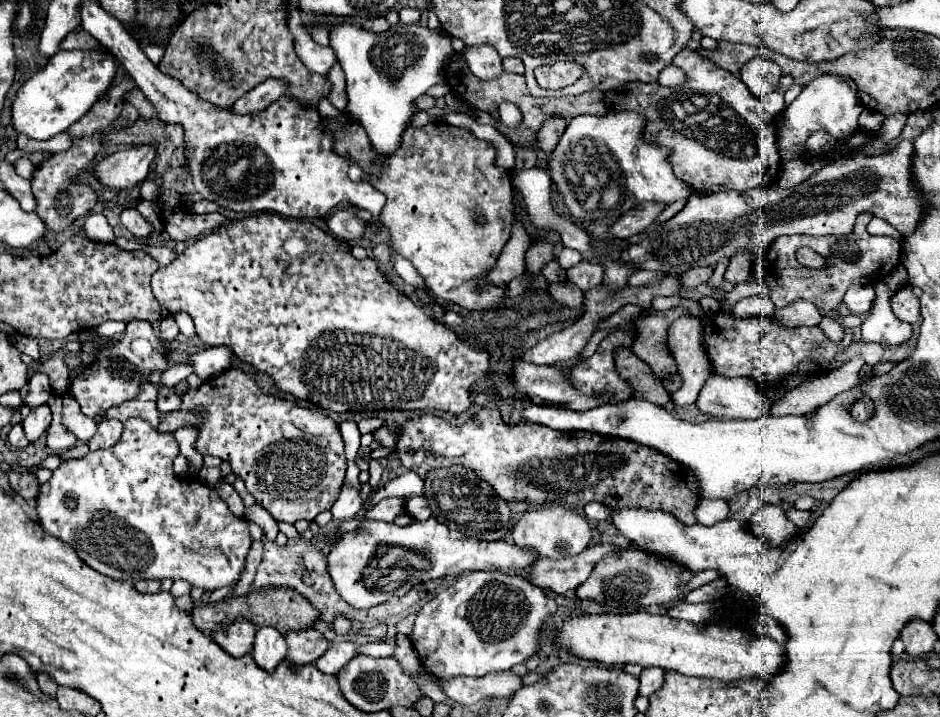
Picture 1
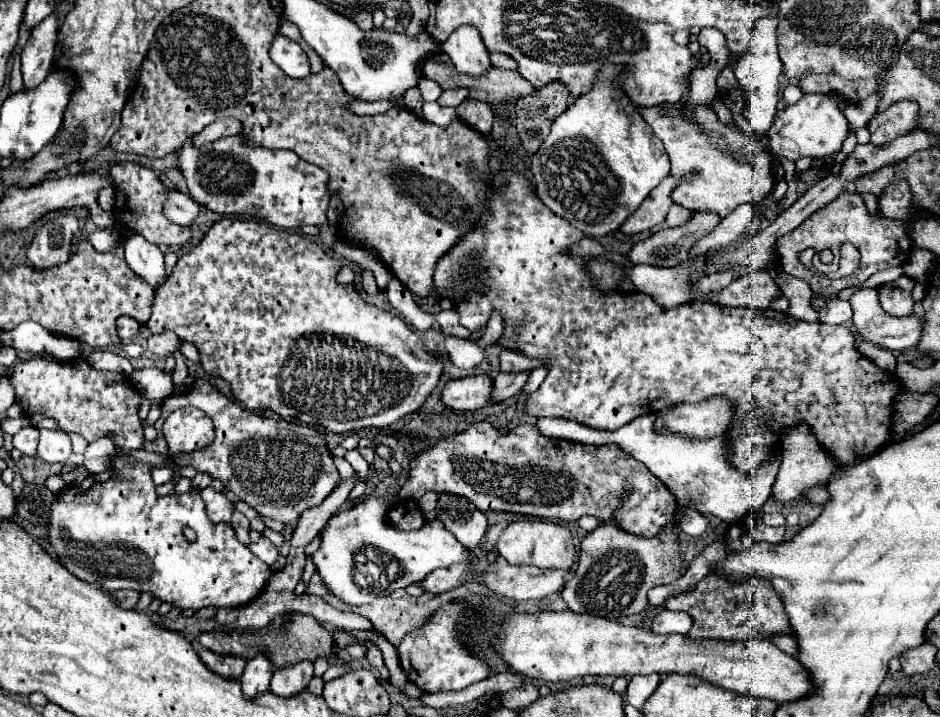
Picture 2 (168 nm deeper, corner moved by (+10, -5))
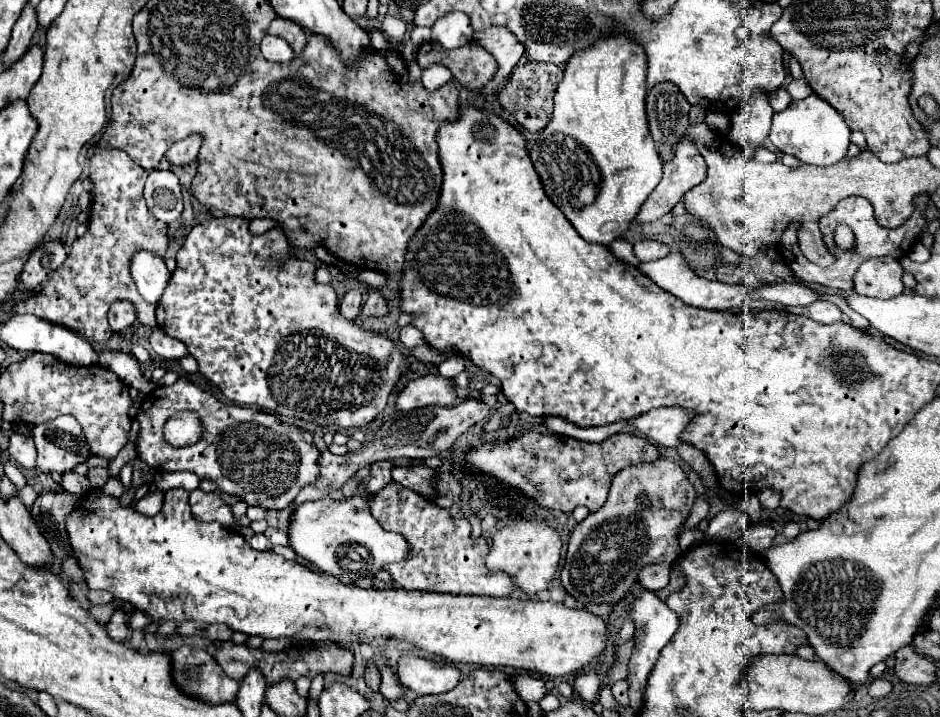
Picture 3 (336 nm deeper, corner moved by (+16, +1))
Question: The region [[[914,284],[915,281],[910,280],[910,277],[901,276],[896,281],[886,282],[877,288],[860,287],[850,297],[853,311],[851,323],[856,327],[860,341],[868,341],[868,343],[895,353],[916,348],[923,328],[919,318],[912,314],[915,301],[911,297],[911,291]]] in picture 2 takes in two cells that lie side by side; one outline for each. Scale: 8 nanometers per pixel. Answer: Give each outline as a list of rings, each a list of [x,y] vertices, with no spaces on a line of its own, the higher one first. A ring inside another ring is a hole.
[[[901,276],[896,281],[877,287],[882,309],[892,317],[908,317],[912,314],[915,301],[911,291],[914,284],[915,281],[910,280],[910,277]]]
[[[860,287],[849,300],[853,311],[851,323],[856,327],[860,341],[868,341],[868,343],[895,353],[916,348],[923,328],[922,322],[914,314],[908,317],[892,317],[886,313],[880,305],[878,290],[874,287]]]

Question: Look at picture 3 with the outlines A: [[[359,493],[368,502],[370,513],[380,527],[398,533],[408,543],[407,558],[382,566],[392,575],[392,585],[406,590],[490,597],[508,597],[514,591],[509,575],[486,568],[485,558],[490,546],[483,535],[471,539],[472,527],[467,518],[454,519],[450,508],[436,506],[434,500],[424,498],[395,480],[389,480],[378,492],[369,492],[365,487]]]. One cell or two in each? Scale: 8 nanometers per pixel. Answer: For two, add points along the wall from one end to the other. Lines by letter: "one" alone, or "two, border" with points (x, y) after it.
A: one

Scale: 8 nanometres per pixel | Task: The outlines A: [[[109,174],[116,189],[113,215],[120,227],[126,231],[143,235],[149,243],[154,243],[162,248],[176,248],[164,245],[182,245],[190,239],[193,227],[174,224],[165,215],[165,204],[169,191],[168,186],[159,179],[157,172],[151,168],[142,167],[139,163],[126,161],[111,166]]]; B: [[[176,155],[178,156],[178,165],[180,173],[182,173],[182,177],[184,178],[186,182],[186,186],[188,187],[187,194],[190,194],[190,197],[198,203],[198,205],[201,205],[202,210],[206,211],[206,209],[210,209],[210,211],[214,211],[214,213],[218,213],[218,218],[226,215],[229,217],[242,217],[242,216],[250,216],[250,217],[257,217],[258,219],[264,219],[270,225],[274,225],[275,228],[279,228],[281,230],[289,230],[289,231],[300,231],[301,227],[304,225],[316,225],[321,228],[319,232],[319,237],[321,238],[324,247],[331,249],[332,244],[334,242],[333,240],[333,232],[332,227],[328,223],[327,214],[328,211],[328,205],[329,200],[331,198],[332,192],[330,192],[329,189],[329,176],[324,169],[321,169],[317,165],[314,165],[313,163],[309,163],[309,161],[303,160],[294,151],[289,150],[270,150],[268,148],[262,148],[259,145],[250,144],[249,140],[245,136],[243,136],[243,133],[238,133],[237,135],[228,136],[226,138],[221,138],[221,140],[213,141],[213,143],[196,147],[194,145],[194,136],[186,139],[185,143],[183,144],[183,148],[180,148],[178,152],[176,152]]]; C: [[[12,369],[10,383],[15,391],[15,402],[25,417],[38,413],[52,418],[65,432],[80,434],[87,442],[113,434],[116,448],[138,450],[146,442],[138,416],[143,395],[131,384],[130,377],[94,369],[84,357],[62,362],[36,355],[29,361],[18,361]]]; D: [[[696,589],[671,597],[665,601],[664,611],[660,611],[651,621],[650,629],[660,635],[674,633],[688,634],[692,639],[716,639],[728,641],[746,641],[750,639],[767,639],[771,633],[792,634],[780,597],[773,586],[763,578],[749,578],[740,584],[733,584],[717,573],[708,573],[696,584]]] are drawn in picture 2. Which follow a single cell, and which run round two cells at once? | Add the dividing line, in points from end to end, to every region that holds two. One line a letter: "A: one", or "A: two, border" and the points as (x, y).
A: one
B: one
C: one
D: two, border (665, 609), (683, 610), (691, 618), (692, 623), (688, 633)

